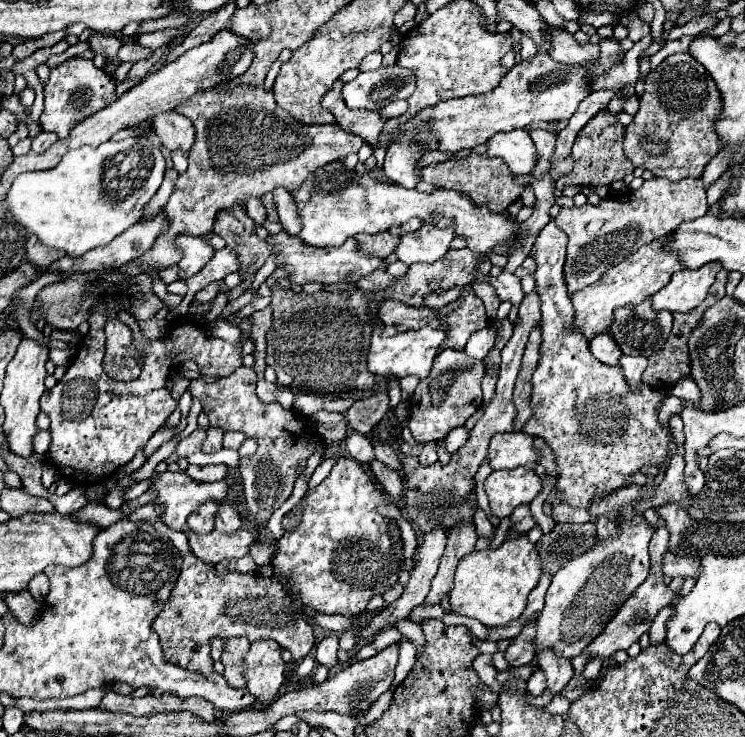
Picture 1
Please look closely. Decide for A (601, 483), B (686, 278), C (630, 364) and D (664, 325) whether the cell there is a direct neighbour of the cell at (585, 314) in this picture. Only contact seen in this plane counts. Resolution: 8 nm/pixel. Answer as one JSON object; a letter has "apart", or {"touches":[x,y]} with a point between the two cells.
{"A":{"touches":[572,320]},"B":{"touches":[667,283]},"C":"apart","D":{"touches":[623,307]}}

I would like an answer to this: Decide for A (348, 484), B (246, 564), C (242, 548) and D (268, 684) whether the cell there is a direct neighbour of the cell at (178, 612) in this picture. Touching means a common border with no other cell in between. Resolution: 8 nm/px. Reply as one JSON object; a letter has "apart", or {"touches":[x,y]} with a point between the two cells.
{"A":{"touches":[288,590]},"B":{"touches":[232,571]},"C":{"touches":[194,553]},"D":{"touches":[270,639]}}

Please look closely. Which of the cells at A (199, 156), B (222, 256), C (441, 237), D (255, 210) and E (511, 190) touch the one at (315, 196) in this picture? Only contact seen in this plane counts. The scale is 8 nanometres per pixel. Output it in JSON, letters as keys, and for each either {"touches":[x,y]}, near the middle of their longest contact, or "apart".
{"A":{"touches":[314,171]},"B":"apart","C":{"touches":[442,217]},"D":"apart","E":{"touches":[471,198]}}

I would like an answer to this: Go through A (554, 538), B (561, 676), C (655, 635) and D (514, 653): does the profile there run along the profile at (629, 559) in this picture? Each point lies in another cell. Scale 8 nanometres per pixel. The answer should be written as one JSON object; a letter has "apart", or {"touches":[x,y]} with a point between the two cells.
{"A":{"touches":[580,554]},"B":{"touches":[554,653]},"C":"apart","D":{"touches":[533,637]}}

